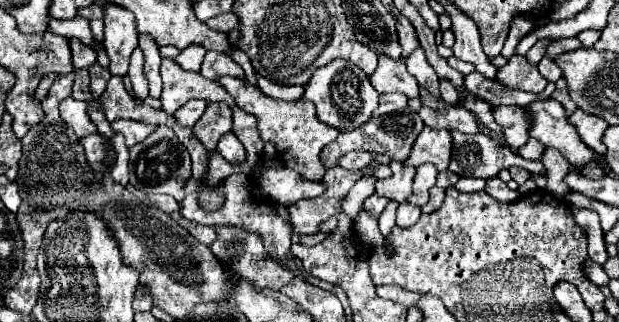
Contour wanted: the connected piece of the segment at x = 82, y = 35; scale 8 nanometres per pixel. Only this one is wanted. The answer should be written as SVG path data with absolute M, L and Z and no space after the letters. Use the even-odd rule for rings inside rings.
M75 17L71 20L58 20L48 19L48 27L46 31L52 31L52 33L58 33L62 37L80 39L82 43L92 47L97 54L97 61L100 61L104 67L108 67L108 57L106 57L106 51L104 51L103 45L100 45L94 41L94 35L88 25L88 21L84 17Z

